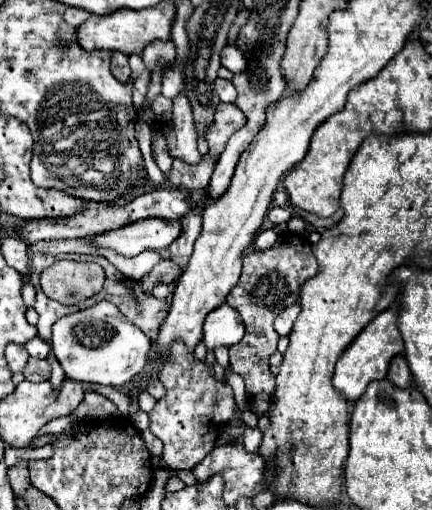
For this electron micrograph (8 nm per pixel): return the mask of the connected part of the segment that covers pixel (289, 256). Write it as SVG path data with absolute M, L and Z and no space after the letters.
M279 237L271 249L249 251L243 255L243 271L239 283L227 295L227 305L231 305L243 319L245 337L229 349L231 371L245 379L245 391L249 397L257 393L275 393L275 375L269 371L269 357L277 351L279 333L273 329L275 317L281 309L299 301L301 285L315 277L317 259L311 253L311 243L305 237Z

